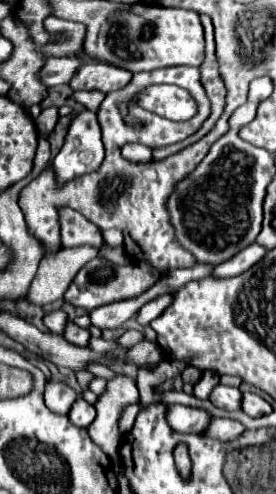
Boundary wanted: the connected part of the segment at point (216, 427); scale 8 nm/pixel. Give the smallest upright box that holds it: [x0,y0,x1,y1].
[201,417,245,441]

